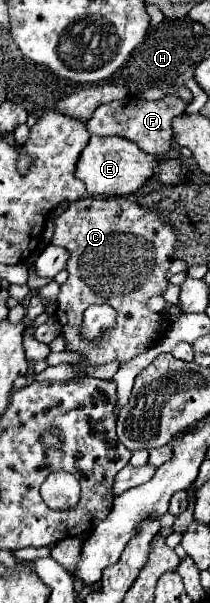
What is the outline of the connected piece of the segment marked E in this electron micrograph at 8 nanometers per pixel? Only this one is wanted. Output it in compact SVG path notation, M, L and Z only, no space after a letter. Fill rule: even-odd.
M91 136L87 148L83 148L77 164L75 176L85 182L87 192L93 196L127 196L139 186L157 178L161 184L177 184L187 174L187 168L179 160L157 160L155 156L137 148L137 144L123 140L121 136Z

